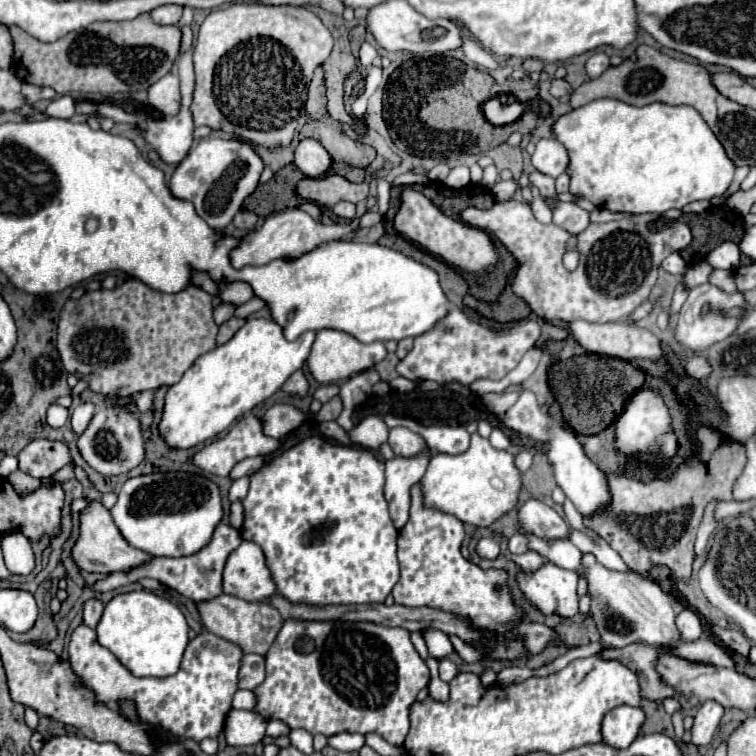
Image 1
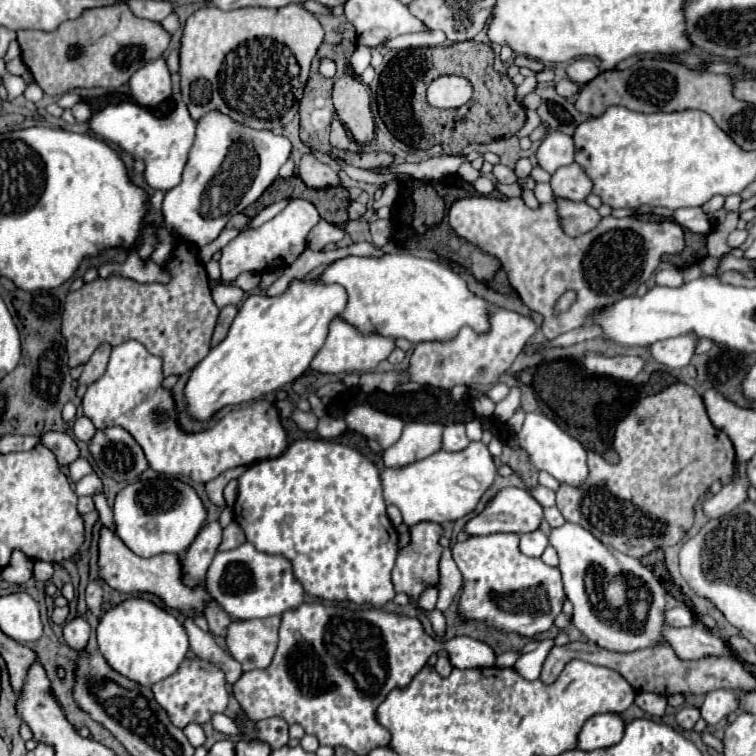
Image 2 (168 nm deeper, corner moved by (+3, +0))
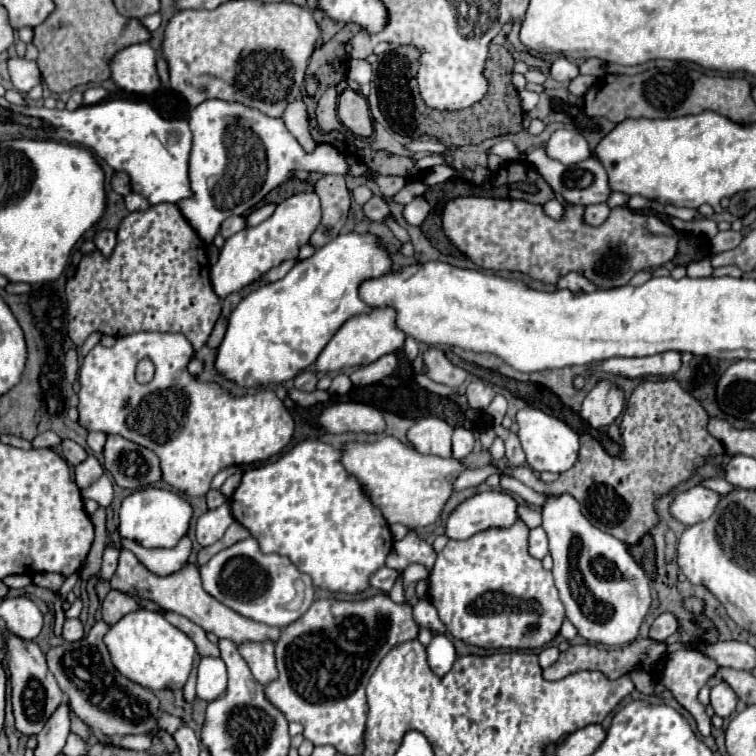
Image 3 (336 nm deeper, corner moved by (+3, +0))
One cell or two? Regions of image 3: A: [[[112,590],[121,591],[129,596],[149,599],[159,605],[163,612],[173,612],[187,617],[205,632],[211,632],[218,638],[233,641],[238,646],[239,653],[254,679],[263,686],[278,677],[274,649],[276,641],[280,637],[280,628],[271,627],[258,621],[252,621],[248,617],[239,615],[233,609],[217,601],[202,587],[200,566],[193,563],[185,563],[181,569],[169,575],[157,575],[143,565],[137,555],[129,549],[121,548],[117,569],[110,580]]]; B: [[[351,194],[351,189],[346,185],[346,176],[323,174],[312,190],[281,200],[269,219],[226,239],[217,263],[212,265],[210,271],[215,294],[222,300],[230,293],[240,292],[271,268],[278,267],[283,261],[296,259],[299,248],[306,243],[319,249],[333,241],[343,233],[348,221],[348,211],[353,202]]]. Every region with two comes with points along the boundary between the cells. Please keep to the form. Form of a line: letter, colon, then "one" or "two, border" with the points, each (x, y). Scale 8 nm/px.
A: two, border (275, 642), (270, 639), (246, 640), (238, 646)
B: two, border (312, 189), (319, 199), (321, 217), (310, 234), (308, 242)

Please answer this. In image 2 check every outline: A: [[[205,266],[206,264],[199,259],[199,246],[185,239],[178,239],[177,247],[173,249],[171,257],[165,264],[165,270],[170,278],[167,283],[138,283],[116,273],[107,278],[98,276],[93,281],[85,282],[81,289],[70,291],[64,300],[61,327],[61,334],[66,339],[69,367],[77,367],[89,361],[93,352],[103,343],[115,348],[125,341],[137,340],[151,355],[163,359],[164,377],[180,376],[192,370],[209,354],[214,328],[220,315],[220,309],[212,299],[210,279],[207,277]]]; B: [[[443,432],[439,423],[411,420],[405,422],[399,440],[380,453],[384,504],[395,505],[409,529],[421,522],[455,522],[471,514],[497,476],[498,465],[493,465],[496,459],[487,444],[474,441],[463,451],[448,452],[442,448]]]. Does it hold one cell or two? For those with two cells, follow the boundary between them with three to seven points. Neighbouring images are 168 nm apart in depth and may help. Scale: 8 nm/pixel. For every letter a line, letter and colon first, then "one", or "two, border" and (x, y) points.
A: one
B: two, border (441, 449), (404, 465), (382, 465)

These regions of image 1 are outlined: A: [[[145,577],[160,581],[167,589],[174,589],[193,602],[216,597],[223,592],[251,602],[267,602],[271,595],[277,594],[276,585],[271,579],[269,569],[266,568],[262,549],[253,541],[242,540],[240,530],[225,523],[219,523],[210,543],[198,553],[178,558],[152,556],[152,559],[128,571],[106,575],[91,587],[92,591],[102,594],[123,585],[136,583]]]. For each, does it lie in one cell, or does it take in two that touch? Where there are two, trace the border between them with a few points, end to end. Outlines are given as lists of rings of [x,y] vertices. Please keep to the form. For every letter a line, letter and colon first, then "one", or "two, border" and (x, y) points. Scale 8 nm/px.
A: two, border (242, 540), (225, 560), (222, 571), (223, 591)

